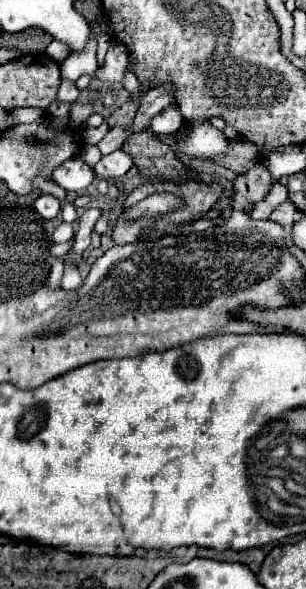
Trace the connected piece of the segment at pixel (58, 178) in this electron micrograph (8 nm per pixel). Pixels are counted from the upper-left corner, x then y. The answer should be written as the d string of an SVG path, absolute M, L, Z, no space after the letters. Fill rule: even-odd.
M75 157L53 171L53 181L65 191L83 193L95 181L95 173L81 157Z

